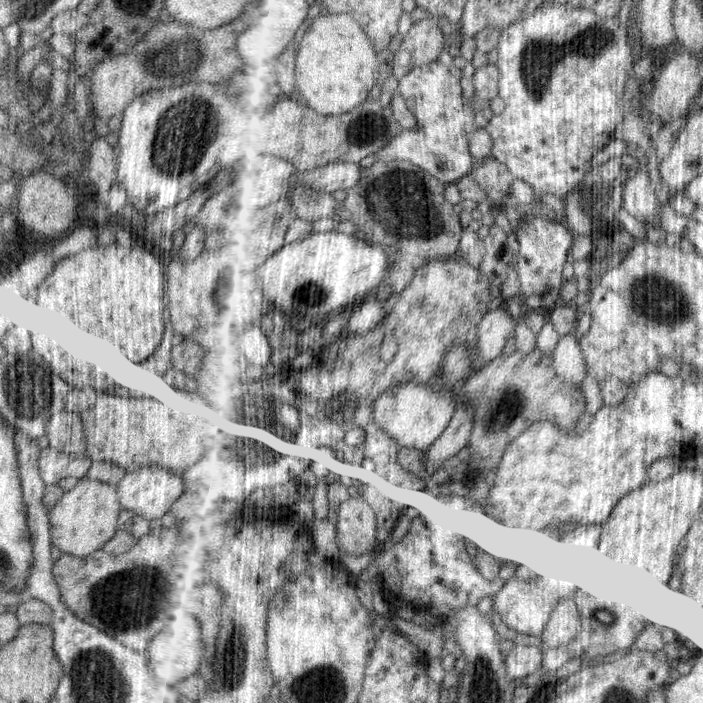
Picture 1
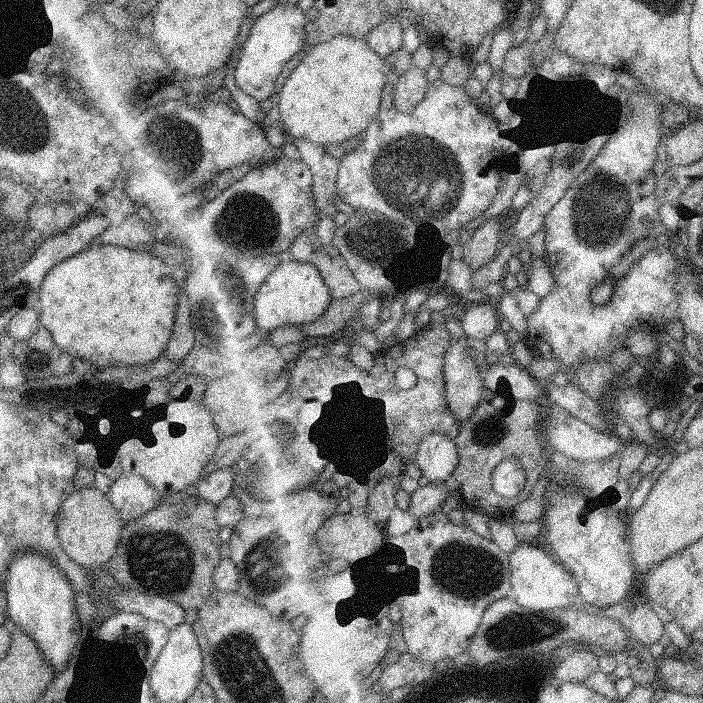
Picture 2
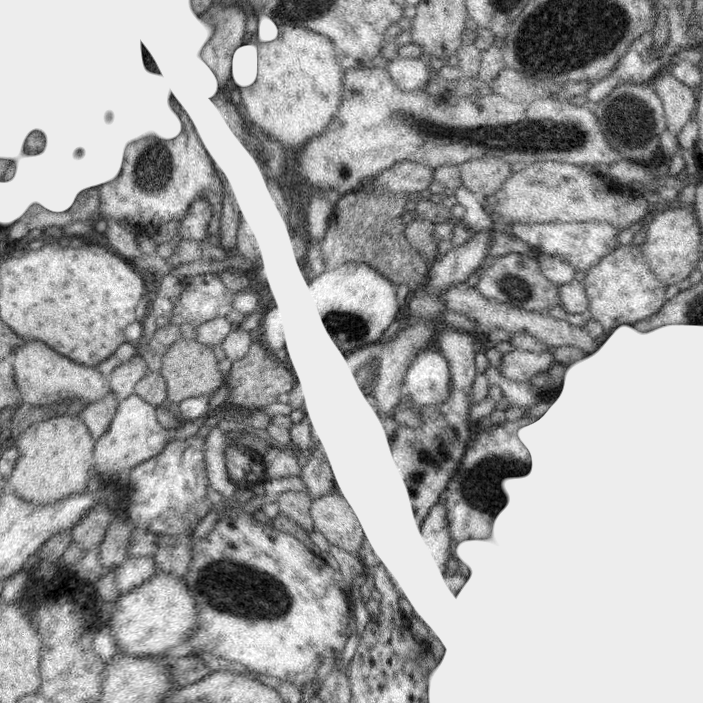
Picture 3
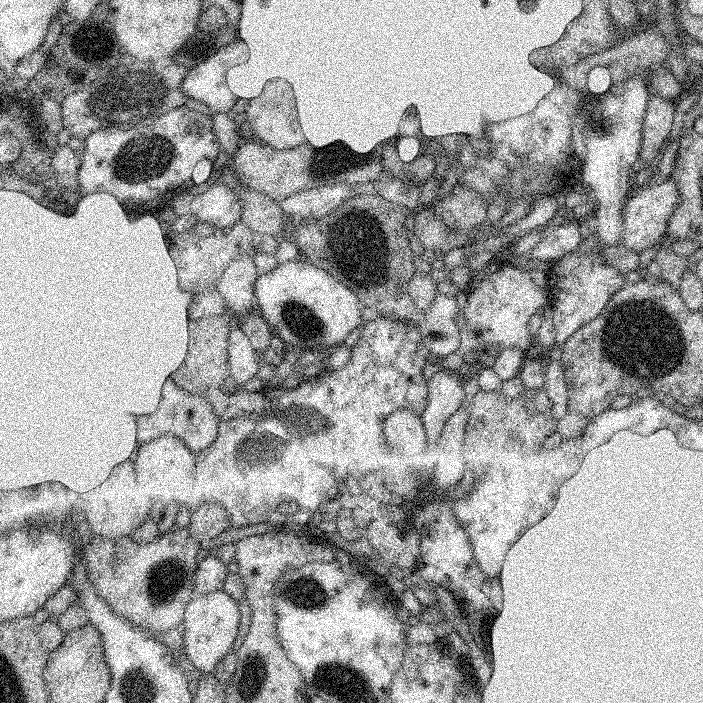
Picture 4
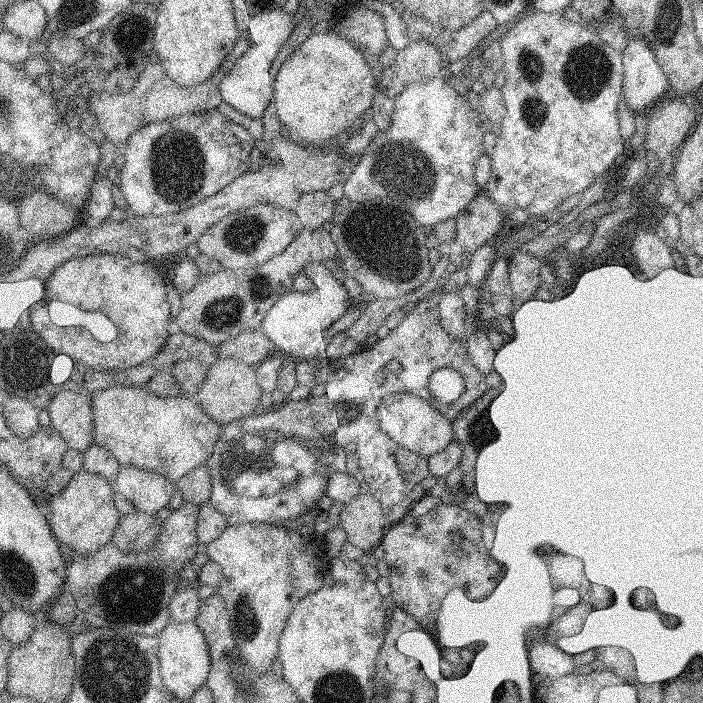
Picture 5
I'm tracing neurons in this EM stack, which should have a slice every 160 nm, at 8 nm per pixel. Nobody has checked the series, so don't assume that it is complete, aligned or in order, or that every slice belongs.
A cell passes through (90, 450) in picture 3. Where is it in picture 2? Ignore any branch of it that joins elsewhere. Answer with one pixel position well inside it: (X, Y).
(88, 527)

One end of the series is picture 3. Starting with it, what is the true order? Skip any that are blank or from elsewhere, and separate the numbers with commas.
3, 4, 1, 5, 2

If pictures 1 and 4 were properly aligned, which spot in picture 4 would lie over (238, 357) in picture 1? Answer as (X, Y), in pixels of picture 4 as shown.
(230, 359)

